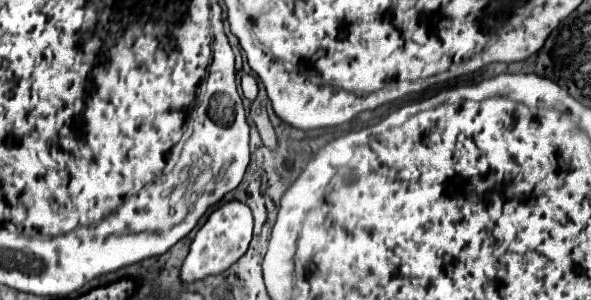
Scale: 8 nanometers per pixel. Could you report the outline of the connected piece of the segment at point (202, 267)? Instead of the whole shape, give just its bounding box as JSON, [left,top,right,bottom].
[180,200,254,284]

